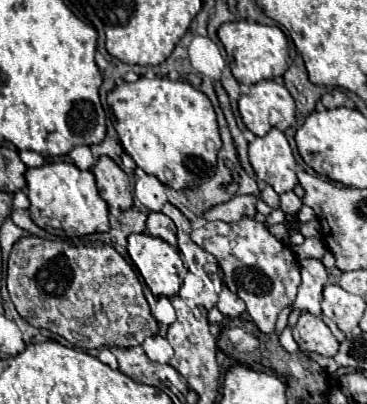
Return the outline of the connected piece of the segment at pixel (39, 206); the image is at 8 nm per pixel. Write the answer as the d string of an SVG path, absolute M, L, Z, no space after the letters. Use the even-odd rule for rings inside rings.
M68 161L44 163L42 167L26 171L28 181L28 199L30 199L30 217L32 221L46 229L52 235L62 231L76 229L82 235L108 231L108 205L98 195L96 181L92 171L82 171Z

